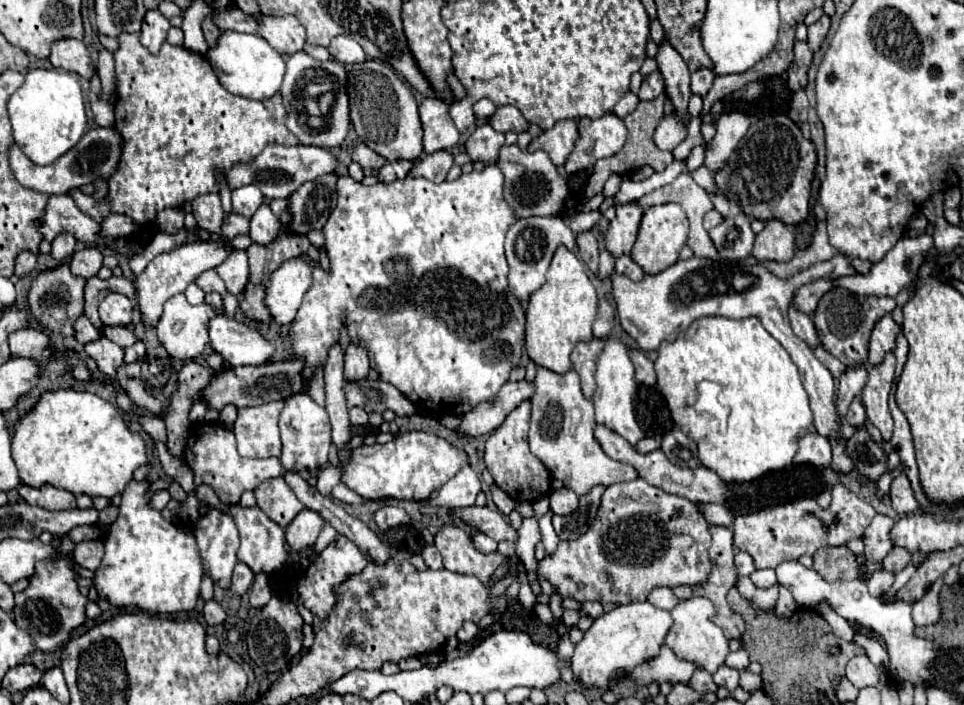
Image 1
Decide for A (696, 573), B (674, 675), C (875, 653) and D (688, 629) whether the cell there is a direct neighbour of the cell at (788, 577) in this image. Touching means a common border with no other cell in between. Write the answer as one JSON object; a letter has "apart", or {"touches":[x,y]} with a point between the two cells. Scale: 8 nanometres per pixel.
{"A":"apart","B":"apart","C":{"touches":[887,654]},"D":"apart"}

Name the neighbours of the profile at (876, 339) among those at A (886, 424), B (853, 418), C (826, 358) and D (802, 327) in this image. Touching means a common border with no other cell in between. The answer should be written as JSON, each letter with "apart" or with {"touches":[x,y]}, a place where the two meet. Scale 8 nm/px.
{"A":{"touches":[881,362]},"B":"apart","C":"apart","D":"apart"}

